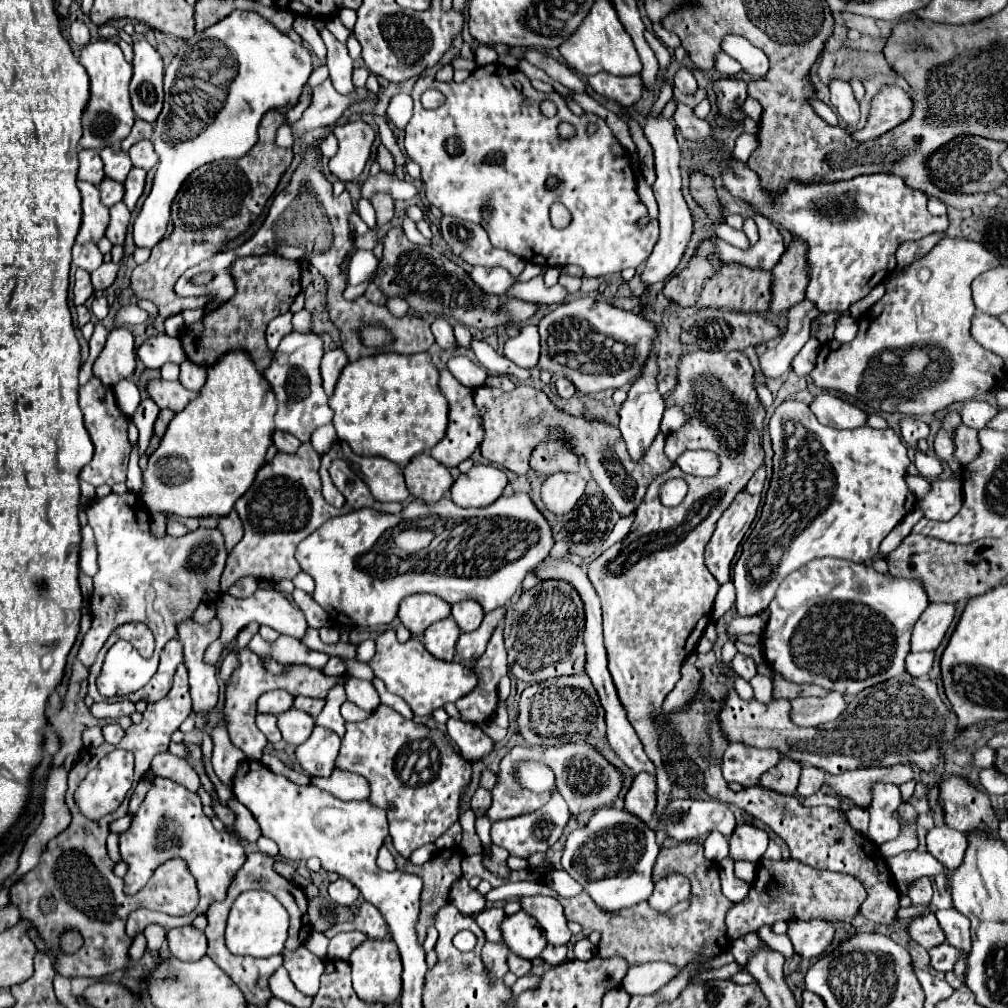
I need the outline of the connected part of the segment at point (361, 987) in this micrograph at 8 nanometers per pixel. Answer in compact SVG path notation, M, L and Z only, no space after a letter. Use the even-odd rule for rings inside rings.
M367 939L353 951L349 957L349 967L351 967L351 977L353 977L353 989L359 995L359 999L367 1003L383 1003L391 1005L399 999L401 995L401 959L397 945L389 941L371 941Z

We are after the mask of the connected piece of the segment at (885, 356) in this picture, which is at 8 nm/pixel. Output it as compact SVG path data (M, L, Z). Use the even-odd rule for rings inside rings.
M943 239L939 241L925 257L913 261L907 267L897 267L885 283L885 295L867 311L867 315L859 317L859 333L851 343L825 343L821 345L815 361L815 369L811 371L811 379L821 389L835 389L845 395L853 395L859 401L867 403L875 411L901 413L909 417L933 415L937 411L947 409L957 401L977 399L979 395L993 391L1003 385L1003 359L977 347L969 335L969 323L975 315L975 303L971 297L971 281L997 267L999 259L981 247L979 243L967 239ZM911 349L919 351L941 351L941 357L927 357L927 365L915 373L907 375L905 353Z

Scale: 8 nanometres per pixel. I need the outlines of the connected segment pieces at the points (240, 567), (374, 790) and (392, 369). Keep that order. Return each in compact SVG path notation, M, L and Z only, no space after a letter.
M301 443L297 455L277 453L271 463L265 463L259 469L249 491L243 497L239 497L235 503L235 509L245 527L245 535L227 557L227 565L221 577L223 593L227 593L227 589L241 577L255 577L263 581L293 579L297 573L301 573L301 567L295 559L297 545L331 517L345 515L349 511L357 511L363 507L371 507L381 513L399 513L403 509L401 503L375 501L373 495L369 493L369 487L365 487L365 483L355 473L353 473L351 501L345 503L341 509L335 509L321 495L317 469L319 469L319 453L311 447L311 443Z
M379 705L373 717L367 721L345 723L345 729L347 733L341 743L337 765L341 769L363 775L371 783L369 801L387 813L389 835L393 837L393 845L399 851L399 855L409 859L409 855L417 847L439 839L459 819L459 795L463 787L471 781L471 763L465 761L451 747L443 731L439 731L437 727L421 725L417 721L409 721L385 705Z
M379 353L373 357L347 363L335 385L335 393L329 399L329 407L335 413L333 425L337 437L345 441L357 455L385 457L403 469L415 455L429 451L445 437L449 409L447 399L441 395L437 387L437 379L439 375L435 365L431 363L429 353L417 353L417 355Z

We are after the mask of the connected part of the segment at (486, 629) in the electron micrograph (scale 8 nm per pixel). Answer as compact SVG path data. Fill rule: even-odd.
M501 607L499 611L487 613L485 619L483 619L483 623L481 623L481 627L479 627L477 631L461 633L461 635L459 635L457 655L459 655L463 661L477 661L477 659L485 653L487 639L491 637L493 627L503 619L503 613L505 613L505 607Z

